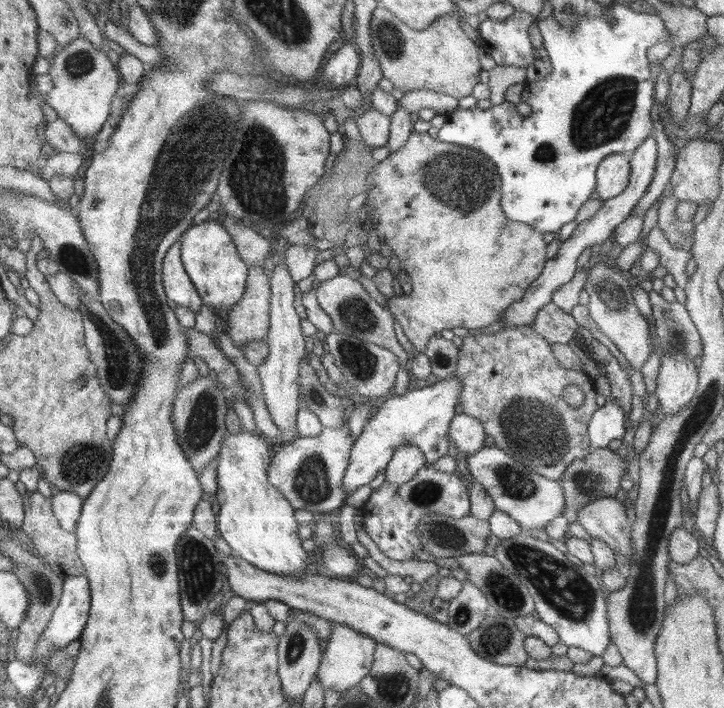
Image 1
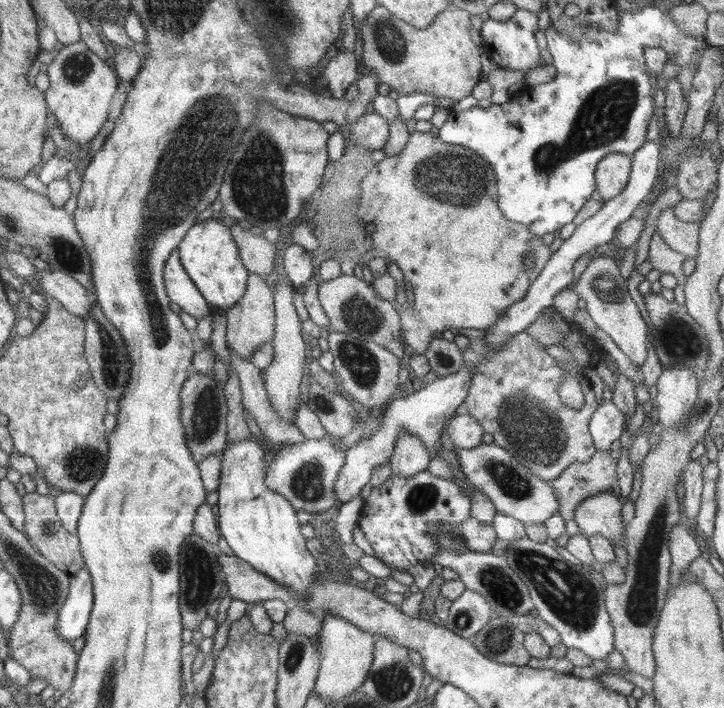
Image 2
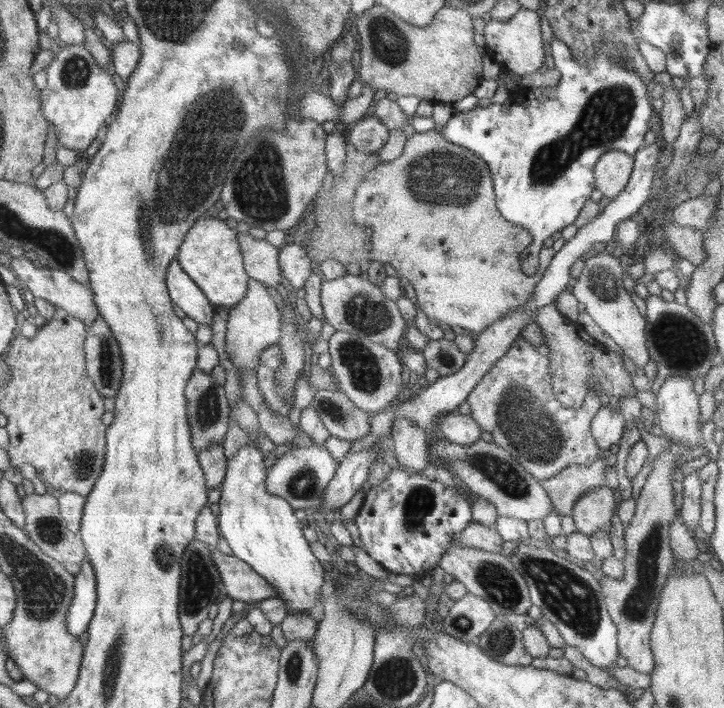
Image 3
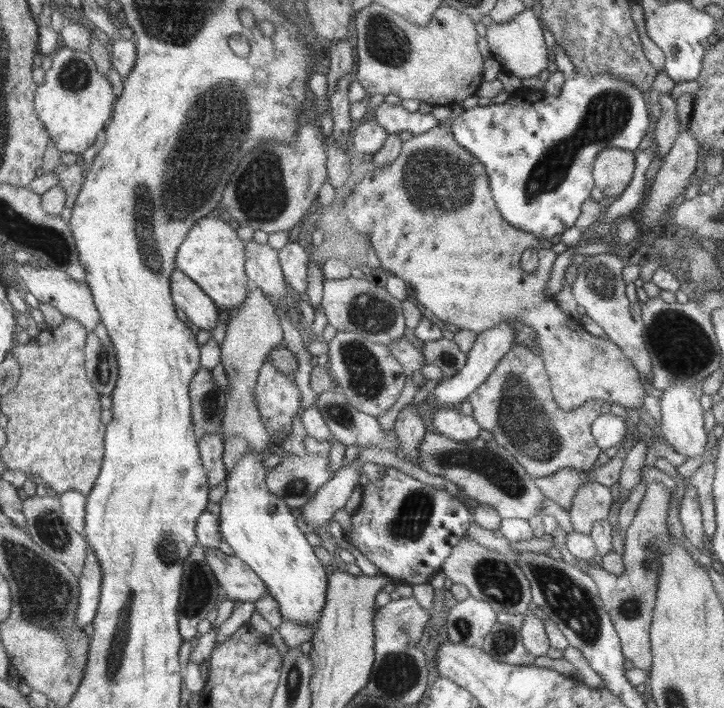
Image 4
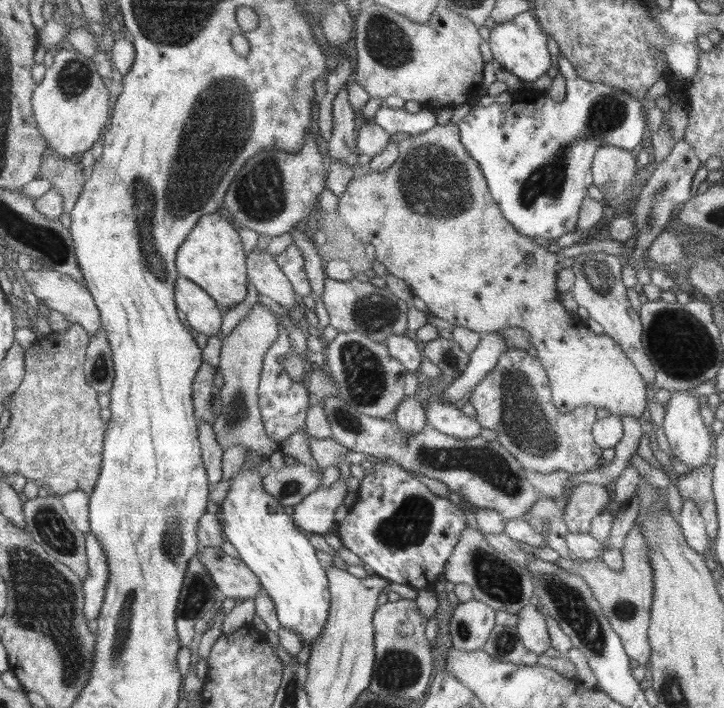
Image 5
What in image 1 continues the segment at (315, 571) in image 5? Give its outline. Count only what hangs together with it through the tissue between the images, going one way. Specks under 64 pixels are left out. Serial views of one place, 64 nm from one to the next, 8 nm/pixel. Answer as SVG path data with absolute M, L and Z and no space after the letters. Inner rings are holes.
M244 427L239 432L225 430L217 455L216 499L220 505L217 517L217 532L236 553L260 570L280 575L304 573L313 569L311 554L303 550L298 536L295 508L268 481L271 466L268 442L260 432L248 432Z

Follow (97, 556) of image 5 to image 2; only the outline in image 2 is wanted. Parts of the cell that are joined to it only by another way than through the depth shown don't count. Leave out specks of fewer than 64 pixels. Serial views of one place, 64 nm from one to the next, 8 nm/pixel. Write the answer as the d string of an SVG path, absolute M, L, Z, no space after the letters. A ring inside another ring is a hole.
M84 568L70 576L66 599L58 610L58 621L54 627L56 634L70 643L83 636L93 604L92 578L90 572Z

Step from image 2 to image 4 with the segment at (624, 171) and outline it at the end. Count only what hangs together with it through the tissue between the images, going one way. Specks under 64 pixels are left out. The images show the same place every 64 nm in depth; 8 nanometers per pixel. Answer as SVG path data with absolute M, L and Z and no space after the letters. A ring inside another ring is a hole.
M618 148L602 150L593 164L595 186L606 196L620 196L630 184L634 169L633 152Z

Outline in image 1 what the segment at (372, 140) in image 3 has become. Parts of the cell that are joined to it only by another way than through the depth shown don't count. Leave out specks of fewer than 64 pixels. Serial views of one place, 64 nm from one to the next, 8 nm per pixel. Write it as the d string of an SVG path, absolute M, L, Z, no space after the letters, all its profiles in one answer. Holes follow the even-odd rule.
M373 108L370 111L362 111L354 119L363 138L362 142L366 146L377 150L387 144L390 136L391 117Z

